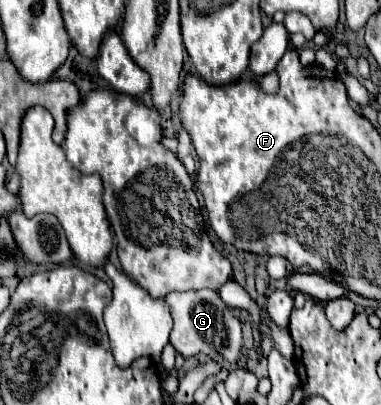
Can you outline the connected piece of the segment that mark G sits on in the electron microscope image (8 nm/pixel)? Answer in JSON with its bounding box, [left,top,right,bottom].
[166,290,242,362]

